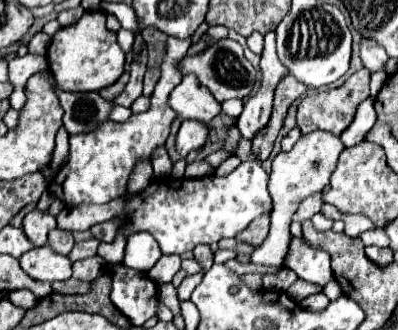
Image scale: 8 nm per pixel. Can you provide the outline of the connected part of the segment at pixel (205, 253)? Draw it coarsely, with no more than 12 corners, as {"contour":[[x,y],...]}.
{"contour":[[206,244],[194,248],[194,258],[202,270],[214,264],[212,250]]}

